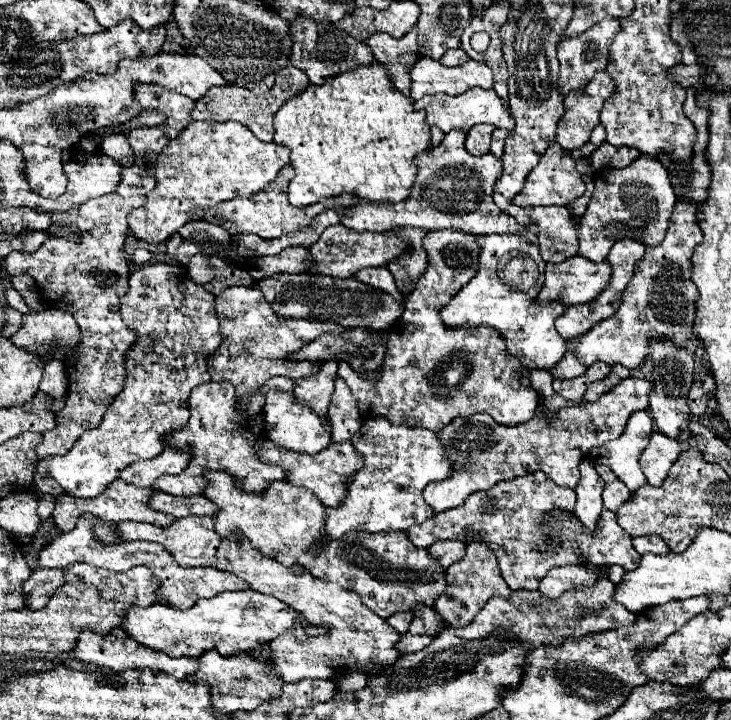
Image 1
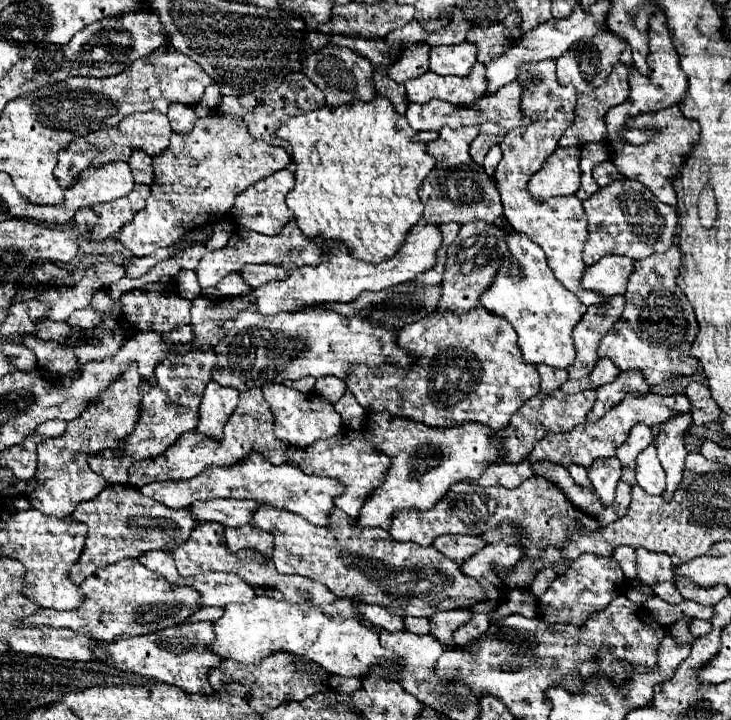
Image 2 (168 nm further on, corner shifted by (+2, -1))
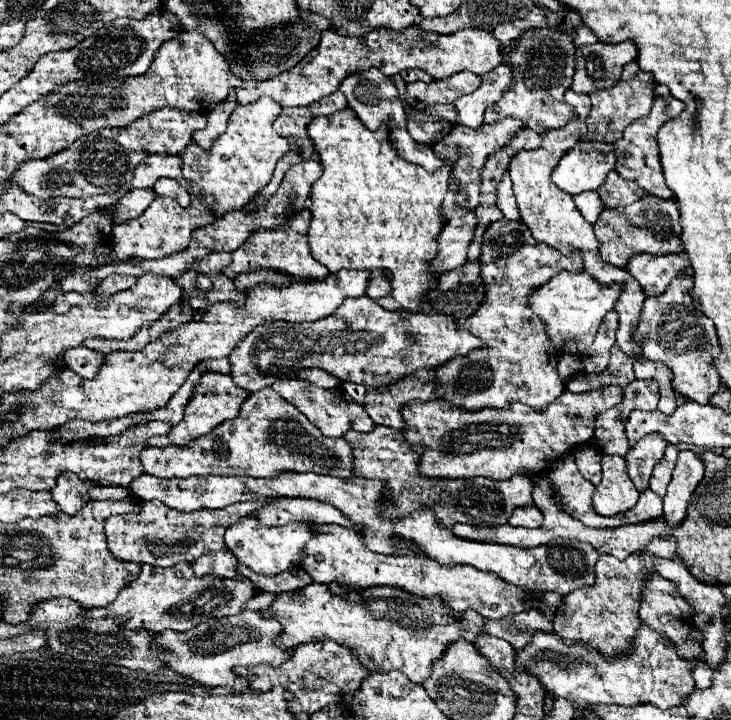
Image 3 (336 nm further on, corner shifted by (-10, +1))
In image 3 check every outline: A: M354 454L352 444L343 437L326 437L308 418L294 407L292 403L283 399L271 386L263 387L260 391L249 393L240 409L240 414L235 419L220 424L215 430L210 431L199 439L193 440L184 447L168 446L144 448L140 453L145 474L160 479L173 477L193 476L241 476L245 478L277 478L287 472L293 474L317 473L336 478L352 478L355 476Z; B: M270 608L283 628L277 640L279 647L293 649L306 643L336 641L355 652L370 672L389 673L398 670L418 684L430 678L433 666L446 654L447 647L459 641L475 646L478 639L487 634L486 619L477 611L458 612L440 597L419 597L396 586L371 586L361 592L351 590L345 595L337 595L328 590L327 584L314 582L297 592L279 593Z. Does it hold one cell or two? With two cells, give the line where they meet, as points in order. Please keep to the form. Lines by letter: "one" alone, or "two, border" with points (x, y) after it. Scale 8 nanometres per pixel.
A: one
B: one

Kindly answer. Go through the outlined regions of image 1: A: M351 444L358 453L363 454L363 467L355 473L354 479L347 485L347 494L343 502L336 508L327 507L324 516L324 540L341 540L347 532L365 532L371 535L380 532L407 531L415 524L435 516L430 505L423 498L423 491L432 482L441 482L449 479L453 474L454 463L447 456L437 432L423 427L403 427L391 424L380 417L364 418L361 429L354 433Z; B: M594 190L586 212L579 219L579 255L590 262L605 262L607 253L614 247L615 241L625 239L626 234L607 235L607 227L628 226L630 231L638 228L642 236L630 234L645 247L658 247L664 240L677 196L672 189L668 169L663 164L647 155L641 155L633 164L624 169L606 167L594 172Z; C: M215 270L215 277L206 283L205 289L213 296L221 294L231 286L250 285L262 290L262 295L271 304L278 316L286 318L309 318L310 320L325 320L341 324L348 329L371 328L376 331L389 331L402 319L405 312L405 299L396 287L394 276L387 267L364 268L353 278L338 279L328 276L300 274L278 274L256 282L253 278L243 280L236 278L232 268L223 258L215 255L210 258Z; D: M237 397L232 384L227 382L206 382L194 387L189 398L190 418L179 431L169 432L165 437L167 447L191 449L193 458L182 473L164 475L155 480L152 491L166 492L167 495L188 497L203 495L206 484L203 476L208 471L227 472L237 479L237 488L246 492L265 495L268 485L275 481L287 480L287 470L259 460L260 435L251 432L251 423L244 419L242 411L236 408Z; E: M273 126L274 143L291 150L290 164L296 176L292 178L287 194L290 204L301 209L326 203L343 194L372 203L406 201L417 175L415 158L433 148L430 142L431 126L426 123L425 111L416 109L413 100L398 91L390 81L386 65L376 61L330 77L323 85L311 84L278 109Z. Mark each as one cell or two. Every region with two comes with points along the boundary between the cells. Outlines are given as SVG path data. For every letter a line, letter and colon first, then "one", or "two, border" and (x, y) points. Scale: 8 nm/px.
A: one
B: one
C: two, border (355, 276), (364, 283), (387, 291), (396, 299), (403, 299)
D: one
E: one

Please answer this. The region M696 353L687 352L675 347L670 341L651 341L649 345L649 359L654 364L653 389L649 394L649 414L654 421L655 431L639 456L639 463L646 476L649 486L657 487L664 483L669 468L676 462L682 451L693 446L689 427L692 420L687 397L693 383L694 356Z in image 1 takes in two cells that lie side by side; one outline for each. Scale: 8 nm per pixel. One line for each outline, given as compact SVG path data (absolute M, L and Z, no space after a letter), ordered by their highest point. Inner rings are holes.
M651 341L649 359L654 364L653 389L649 394L649 414L654 421L655 429L671 440L681 442L692 440L689 422L692 420L687 397L693 383L694 356L696 353L687 352L675 347L670 341Z
M655 430L650 436L650 440L639 456L639 463L646 476L649 486L657 487L664 483L669 468L676 462L682 451L693 446L690 441L671 440L664 434Z

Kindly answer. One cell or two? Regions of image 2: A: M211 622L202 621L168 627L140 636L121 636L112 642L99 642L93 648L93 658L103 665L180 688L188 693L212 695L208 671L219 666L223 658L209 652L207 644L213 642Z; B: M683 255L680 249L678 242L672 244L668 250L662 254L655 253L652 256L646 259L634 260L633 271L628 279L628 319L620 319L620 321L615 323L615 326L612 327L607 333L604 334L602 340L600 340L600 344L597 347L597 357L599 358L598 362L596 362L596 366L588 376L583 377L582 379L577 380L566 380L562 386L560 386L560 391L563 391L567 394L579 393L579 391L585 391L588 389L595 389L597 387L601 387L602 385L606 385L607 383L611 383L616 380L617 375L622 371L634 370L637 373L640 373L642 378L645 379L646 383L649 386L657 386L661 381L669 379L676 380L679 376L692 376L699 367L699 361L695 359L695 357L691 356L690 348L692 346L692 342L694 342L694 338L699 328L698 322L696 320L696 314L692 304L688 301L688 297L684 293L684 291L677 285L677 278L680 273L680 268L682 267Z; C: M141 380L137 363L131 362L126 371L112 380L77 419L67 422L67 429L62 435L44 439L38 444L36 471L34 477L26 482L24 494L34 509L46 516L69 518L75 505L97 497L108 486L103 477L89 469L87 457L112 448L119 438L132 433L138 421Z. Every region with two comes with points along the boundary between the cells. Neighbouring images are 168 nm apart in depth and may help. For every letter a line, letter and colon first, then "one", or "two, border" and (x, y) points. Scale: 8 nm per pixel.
A: one
B: two, border (599, 359), (608, 358), (621, 371)
C: one

